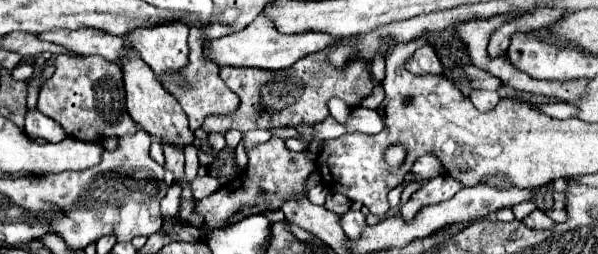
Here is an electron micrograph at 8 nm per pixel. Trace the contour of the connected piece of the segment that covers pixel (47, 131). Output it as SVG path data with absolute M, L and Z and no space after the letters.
M26 112L26 134L30 140L44 138L46 142L60 142L66 138L66 132L42 112Z

